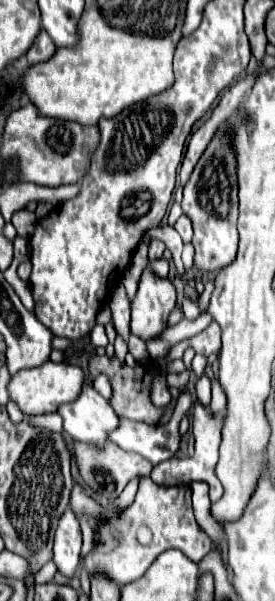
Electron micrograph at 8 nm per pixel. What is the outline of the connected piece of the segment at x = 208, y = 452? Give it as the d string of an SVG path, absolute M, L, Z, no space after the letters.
M194 400L192 408L190 408L190 422L192 422L194 438L196 438L196 454L188 460L174 458L174 460L166 460L162 464L156 464L152 470L152 480L158 486L176 486L176 484L184 484L184 482L204 480L210 484L210 500L218 502L222 498L224 488L222 488L218 476L214 476L214 468L218 464L218 448L220 448L220 440L222 440L222 420L224 420L224 414L214 414L200 400Z

